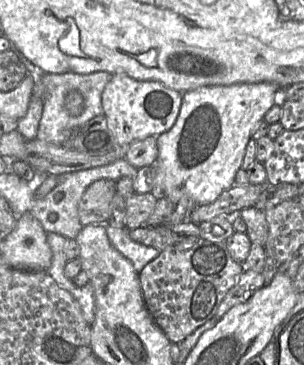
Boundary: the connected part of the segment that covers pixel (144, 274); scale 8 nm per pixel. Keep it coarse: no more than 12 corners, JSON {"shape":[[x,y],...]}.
{"shape":[[225,241],[162,250],[139,273],[172,343],[215,316],[244,271]]}

